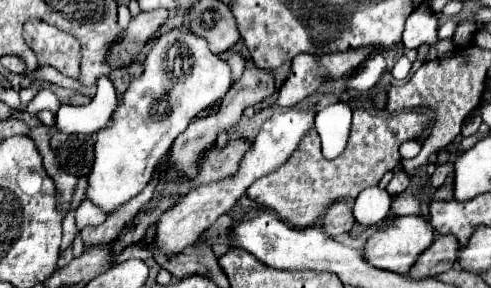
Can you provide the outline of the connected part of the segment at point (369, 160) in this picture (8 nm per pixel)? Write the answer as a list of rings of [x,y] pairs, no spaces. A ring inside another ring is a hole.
[[[358,108],[352,114],[350,138],[346,150],[340,156],[336,156],[334,160],[326,160],[320,150],[318,132],[312,128],[300,140],[298,148],[286,160],[286,164],[258,178],[252,184],[252,190],[248,190],[248,196],[276,210],[278,216],[282,216],[282,220],[294,228],[316,226],[324,210],[332,202],[344,198],[356,198],[362,190],[370,186],[378,186],[380,178],[386,172],[394,170],[394,166],[400,162],[398,146],[406,140],[420,138],[426,126],[428,126],[428,118],[418,112],[396,112],[388,118],[382,118],[382,116],[370,116],[366,110]]]

